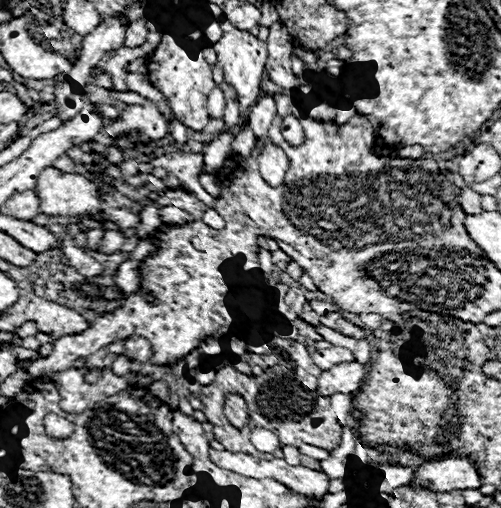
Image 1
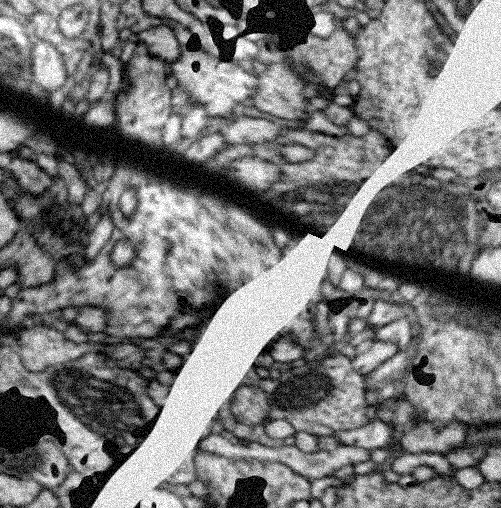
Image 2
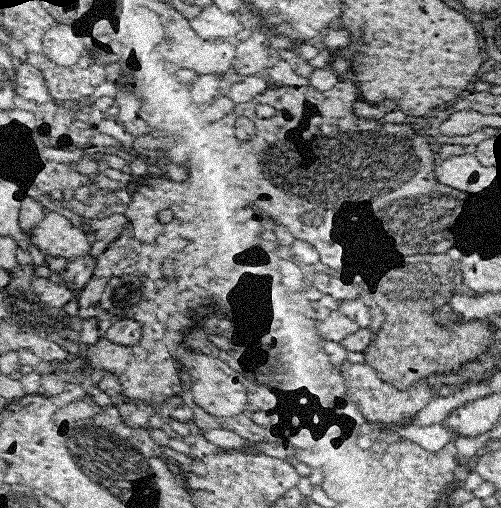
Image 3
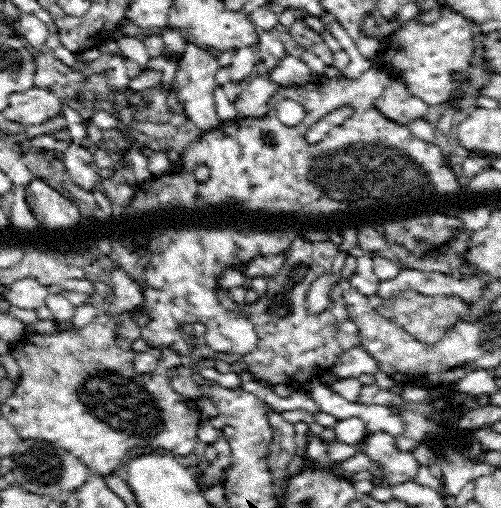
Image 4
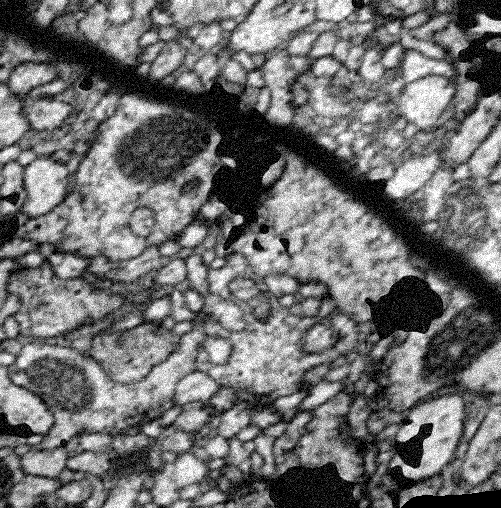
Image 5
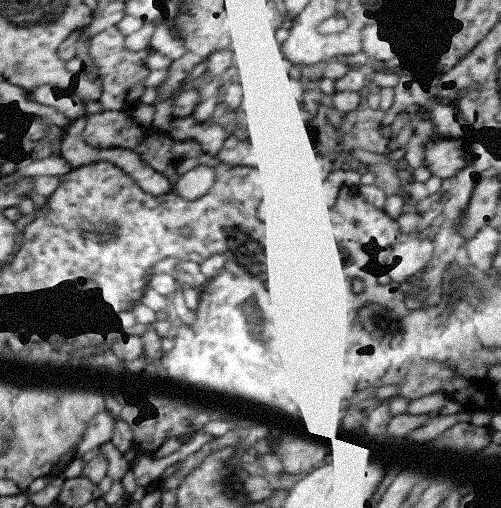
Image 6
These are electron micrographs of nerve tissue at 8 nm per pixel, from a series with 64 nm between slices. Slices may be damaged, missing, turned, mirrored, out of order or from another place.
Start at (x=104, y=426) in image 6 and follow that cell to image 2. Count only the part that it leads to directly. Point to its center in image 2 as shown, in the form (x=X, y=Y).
(x=309, y=465)

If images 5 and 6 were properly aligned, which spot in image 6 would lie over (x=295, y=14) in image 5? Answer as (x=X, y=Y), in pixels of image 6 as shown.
(x=339, y=39)

